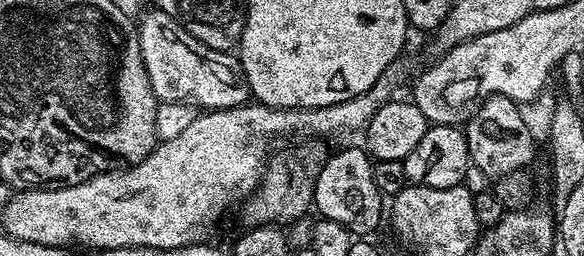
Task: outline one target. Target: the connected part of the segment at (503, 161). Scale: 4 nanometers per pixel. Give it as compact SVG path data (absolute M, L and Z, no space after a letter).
M506 95L486 97L469 118L464 129L467 138L470 163L496 180L507 173L522 171L532 162L537 142L524 125L518 103Z

